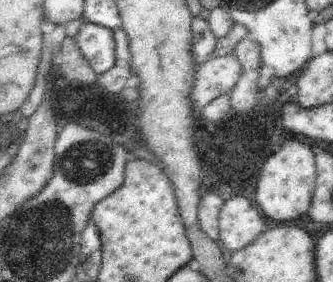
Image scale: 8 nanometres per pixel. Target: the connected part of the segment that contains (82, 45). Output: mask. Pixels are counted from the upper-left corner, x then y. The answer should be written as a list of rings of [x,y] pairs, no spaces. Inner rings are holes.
[[[84,20],[74,39],[81,54],[98,75],[115,66],[117,57],[114,30]]]

